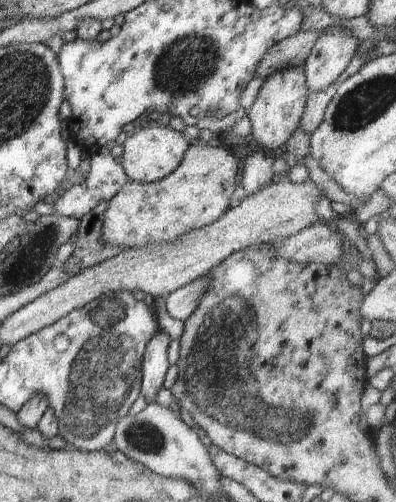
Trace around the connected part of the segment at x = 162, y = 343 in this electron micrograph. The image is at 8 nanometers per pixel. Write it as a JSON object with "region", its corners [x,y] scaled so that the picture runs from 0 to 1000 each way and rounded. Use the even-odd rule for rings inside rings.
{"region":[[[404,655],[386,665],[359,715],[359,785],[389,801],[389,789],[409,773],[419,739],[437,719],[439,677]]]}

